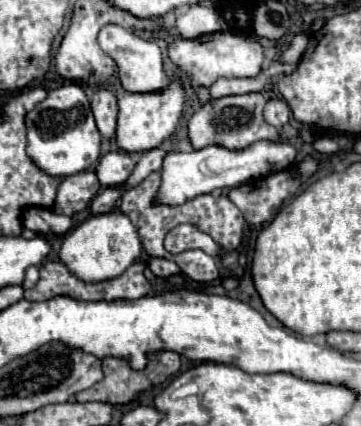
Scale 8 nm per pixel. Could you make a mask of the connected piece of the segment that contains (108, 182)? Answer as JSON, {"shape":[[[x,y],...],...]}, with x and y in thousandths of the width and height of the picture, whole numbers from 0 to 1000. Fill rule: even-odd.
{"shape":[[[307,354],[280,369],[263,406],[285,439],[307,439],[341,430],[363,411],[368,392],[374,392],[374,373],[363,364],[335,354]]]}

